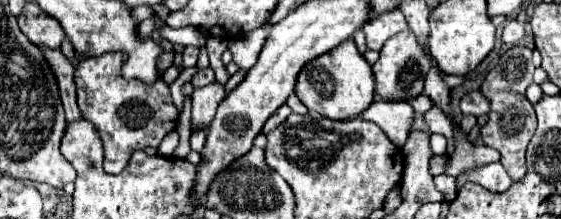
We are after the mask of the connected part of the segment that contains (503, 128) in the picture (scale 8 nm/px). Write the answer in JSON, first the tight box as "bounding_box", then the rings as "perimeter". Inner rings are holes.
{"bounding_box":[480,46,536,180],"perimeter":[[[514,46],[508,52],[504,52],[498,60],[498,64],[488,72],[484,84],[482,84],[482,94],[490,100],[490,118],[486,126],[482,126],[480,136],[486,146],[496,148],[502,158],[500,164],[506,168],[508,176],[512,180],[520,180],[526,174],[526,146],[536,130],[536,114],[532,104],[526,98],[526,88],[532,84],[532,74],[534,74],[534,64],[532,64],[532,50],[526,46]]]}

